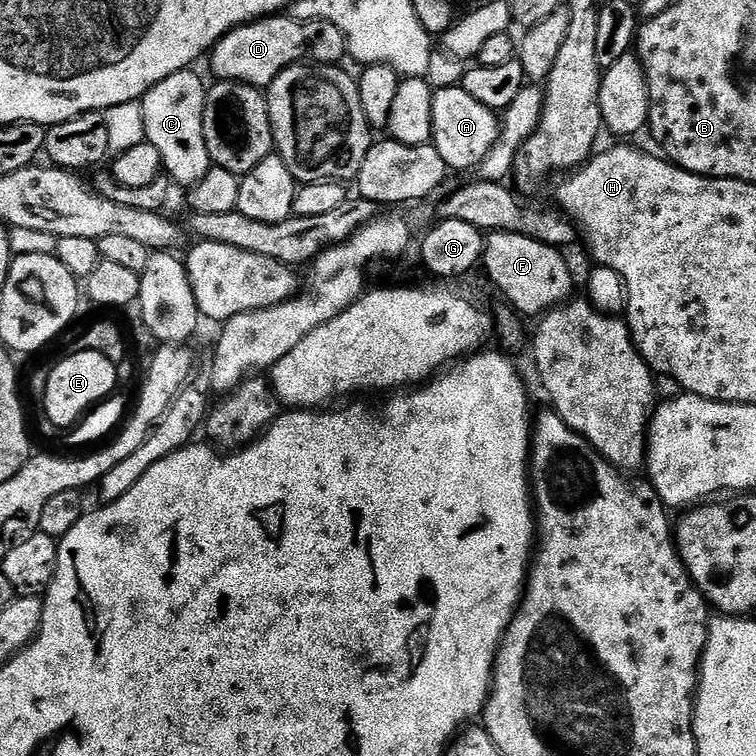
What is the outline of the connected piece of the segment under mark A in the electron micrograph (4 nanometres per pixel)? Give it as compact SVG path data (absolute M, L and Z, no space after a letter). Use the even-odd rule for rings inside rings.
M463 86L456 88L437 87L432 93L434 118L432 119L431 144L442 154L442 162L453 173L479 169L480 163L490 154L494 142L500 137L501 117L482 102L470 98Z

